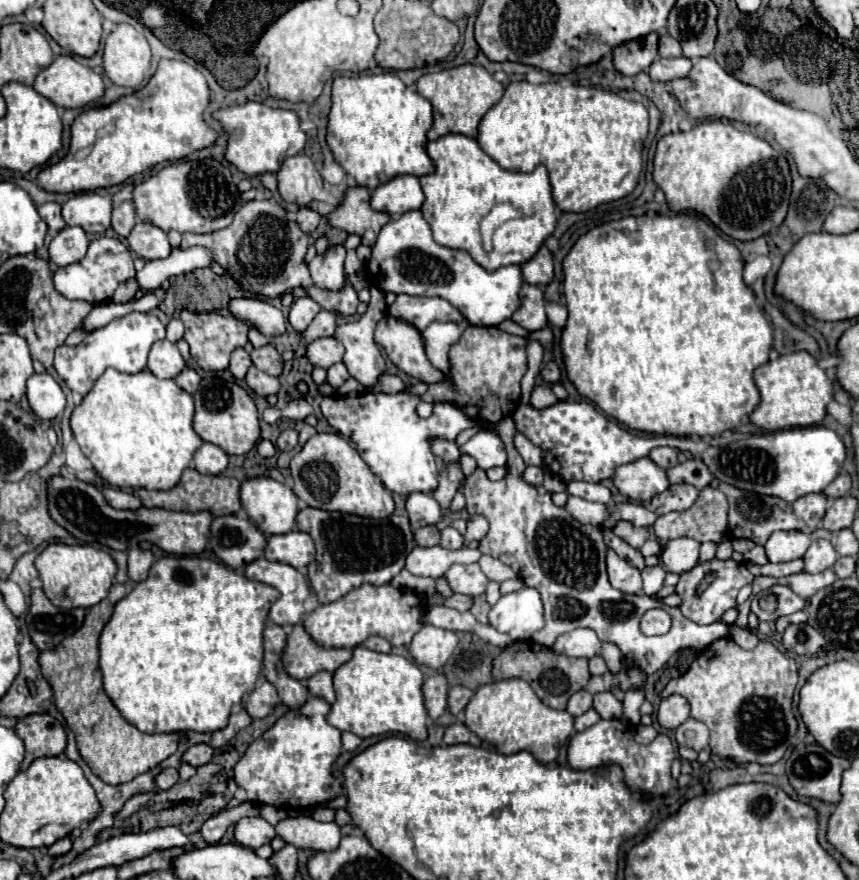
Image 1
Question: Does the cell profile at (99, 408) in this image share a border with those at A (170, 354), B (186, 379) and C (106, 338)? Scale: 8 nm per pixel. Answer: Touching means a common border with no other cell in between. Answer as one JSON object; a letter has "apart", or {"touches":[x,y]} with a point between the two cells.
{"A":{"touches":[157,376]},"B":{"touches":[182,388]},"C":{"touches":[117,370]}}

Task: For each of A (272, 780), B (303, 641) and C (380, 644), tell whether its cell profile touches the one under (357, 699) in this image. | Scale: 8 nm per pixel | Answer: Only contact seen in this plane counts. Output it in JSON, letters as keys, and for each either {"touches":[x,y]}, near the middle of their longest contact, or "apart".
{"A":{"touches":[329,722]},"B":{"touches":[343,663]},"C":{"touches":[376,650]}}

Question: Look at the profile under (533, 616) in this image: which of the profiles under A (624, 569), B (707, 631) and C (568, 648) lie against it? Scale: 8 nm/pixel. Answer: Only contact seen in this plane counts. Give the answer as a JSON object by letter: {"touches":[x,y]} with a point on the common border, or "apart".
{"A":"apart","B":{"touches":[542,608]},"C":"apart"}

